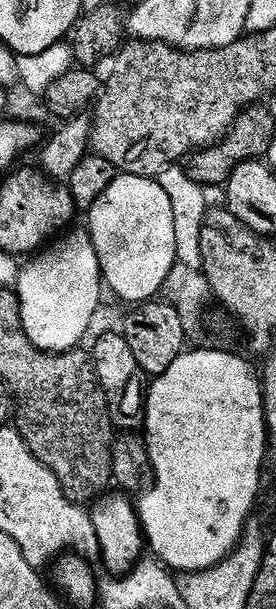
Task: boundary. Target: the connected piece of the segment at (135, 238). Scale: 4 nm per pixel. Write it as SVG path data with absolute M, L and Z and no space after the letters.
M117 175L106 194L98 198L93 208L87 209L88 224L86 231L92 236L94 250L100 263L100 275L103 283L128 306L139 306L151 301L160 292L160 287L168 280L172 267L177 267L175 250L174 211L170 198L155 179L146 176Z

